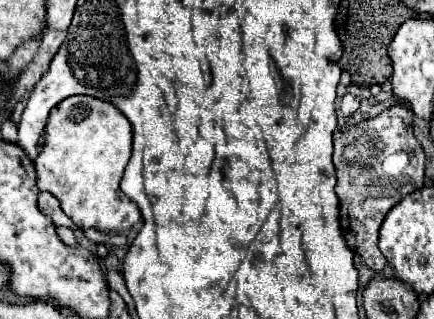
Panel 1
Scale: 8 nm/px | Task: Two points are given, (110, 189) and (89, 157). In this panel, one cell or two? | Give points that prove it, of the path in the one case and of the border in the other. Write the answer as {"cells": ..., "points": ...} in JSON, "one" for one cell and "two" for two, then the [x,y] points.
{"cells":"one","points":[[102,180]]}

